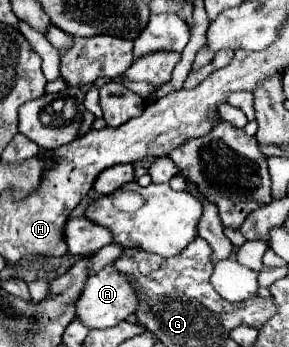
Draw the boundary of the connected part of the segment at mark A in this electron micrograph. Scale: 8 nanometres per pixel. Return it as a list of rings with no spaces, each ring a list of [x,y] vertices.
[[[108,264],[102,272],[88,278],[88,282],[76,302],[76,316],[74,318],[90,330],[92,328],[108,328],[108,326],[116,326],[118,322],[122,322],[130,314],[134,314],[136,306],[138,306],[138,296],[134,292],[134,284],[124,274],[114,270],[112,264]]]

